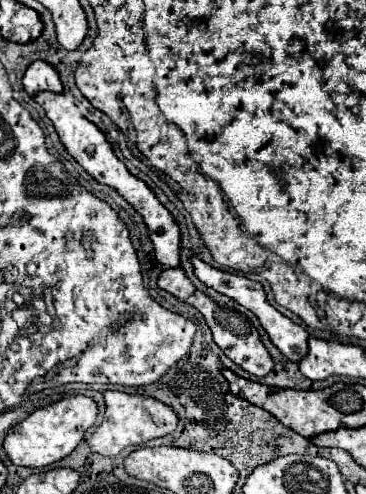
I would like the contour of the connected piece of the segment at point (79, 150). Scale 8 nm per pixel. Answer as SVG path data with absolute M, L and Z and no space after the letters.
M40 92L34 96L34 100L44 108L46 116L52 120L60 142L64 144L64 148L68 150L68 154L96 180L102 182L106 186L112 186L142 218L144 224L148 226L148 236L152 240L154 246L154 256L160 264L168 266L168 268L178 268L180 266L180 230L172 218L172 214L156 200L154 192L136 176L132 176L126 166L116 158L116 154L112 152L112 146L106 142L104 134L92 124L88 122L84 116L80 116L78 108L66 100L66 96L62 94L52 94L52 92Z

